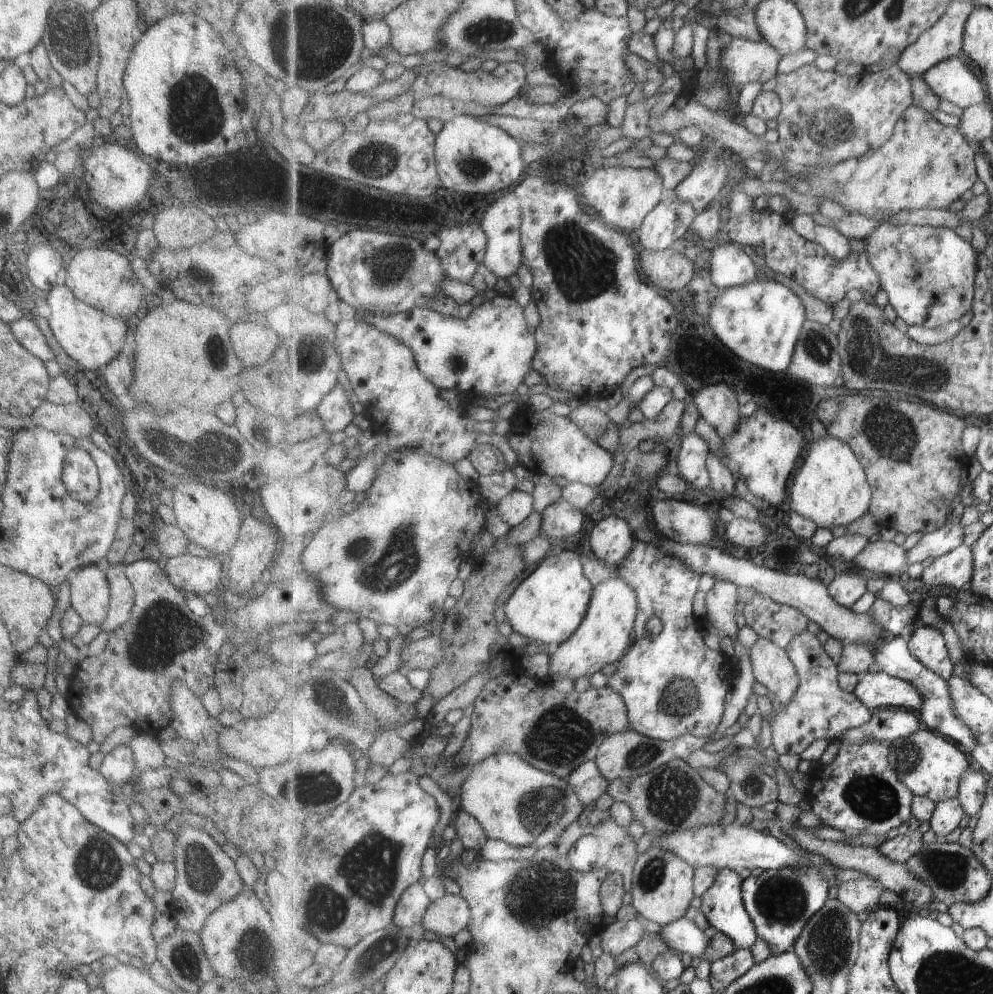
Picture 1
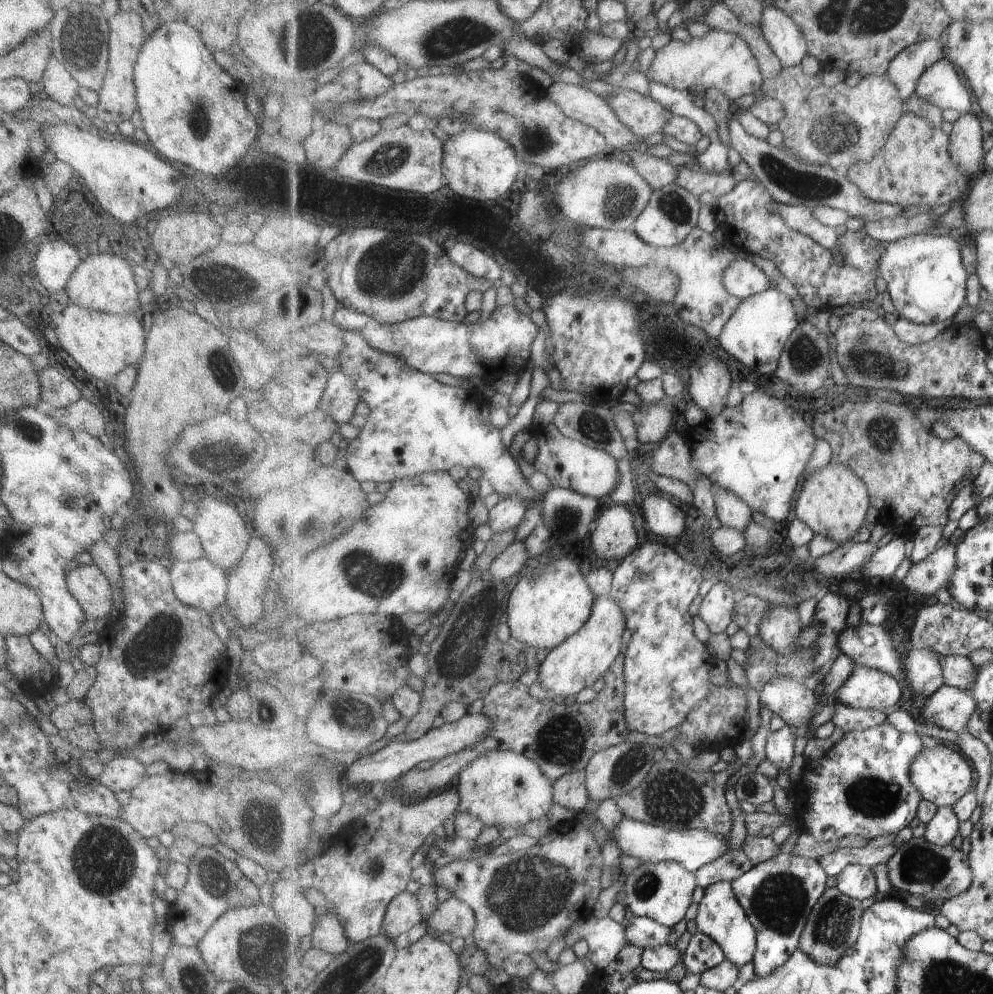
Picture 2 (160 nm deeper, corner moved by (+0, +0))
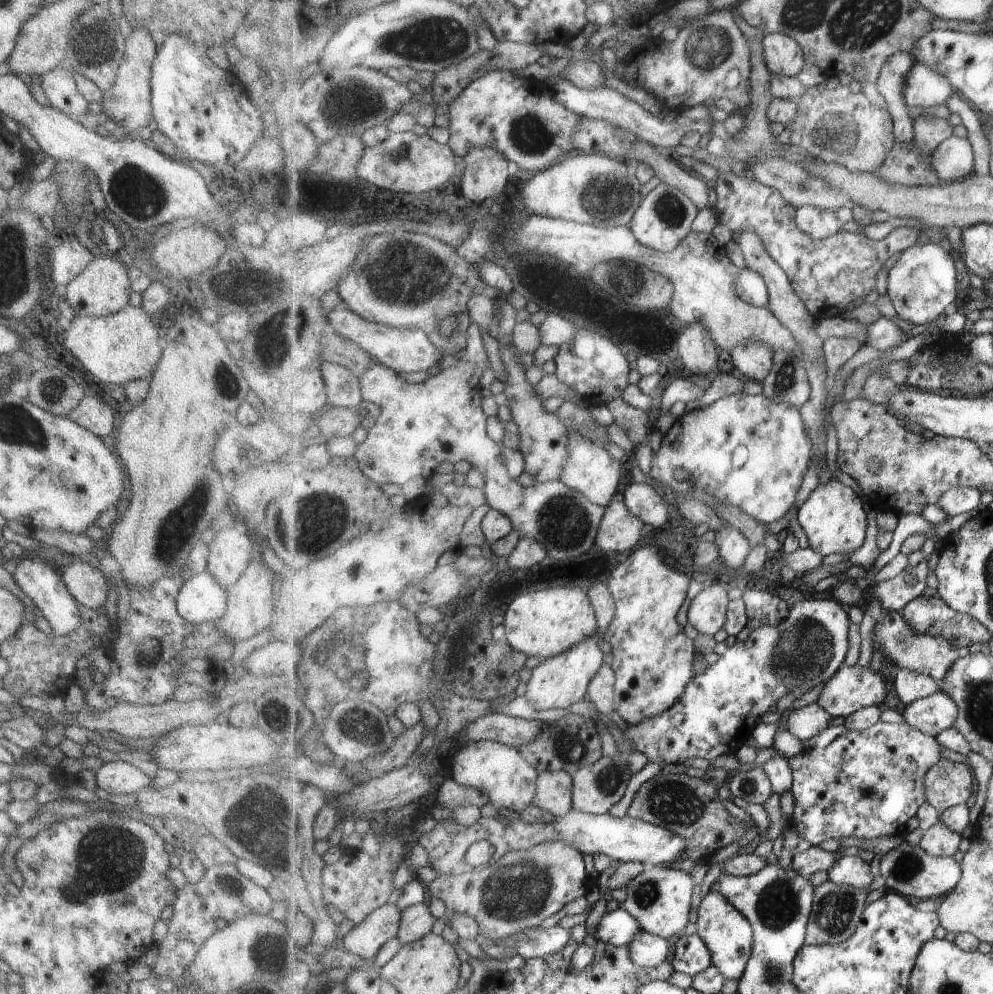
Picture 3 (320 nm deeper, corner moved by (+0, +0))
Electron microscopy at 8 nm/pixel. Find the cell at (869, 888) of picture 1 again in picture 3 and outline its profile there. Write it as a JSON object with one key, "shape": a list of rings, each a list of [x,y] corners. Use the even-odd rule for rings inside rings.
{"shape":[[[840,854],[835,864],[827,871],[828,878],[837,884],[868,887],[873,882],[871,866],[859,855]]]}

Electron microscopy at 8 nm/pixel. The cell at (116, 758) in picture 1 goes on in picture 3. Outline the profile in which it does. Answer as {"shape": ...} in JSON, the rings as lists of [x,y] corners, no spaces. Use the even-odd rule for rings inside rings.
{"shape":[[[124,761],[105,762],[95,773],[95,785],[109,794],[127,795],[152,784],[152,779]]]}

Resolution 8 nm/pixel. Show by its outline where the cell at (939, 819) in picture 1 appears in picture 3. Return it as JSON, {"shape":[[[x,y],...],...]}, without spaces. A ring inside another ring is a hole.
{"shape":[[[941,821],[923,833],[919,844],[935,858],[943,858],[957,854],[961,842],[963,836]]]}

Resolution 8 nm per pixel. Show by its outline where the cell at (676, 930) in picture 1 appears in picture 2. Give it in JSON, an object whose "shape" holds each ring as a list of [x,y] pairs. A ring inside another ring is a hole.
{"shape":[[[635,917],[631,922],[625,921],[627,942],[645,949],[668,944],[671,930],[669,926],[659,924],[657,920],[648,917]]]}

